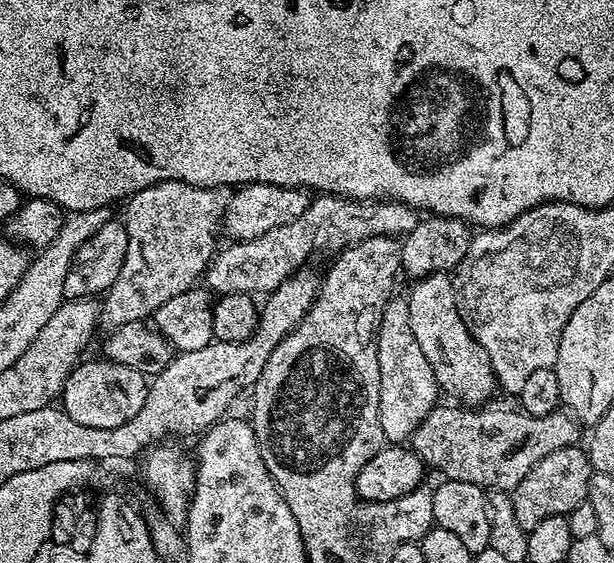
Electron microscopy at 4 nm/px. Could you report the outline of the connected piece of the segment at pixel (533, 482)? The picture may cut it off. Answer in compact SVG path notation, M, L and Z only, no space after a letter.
M579 445L559 448L551 452L523 477L522 482L510 491L514 513L524 531L538 528L550 516L567 516L578 504L588 501L588 489L594 471L592 461Z

